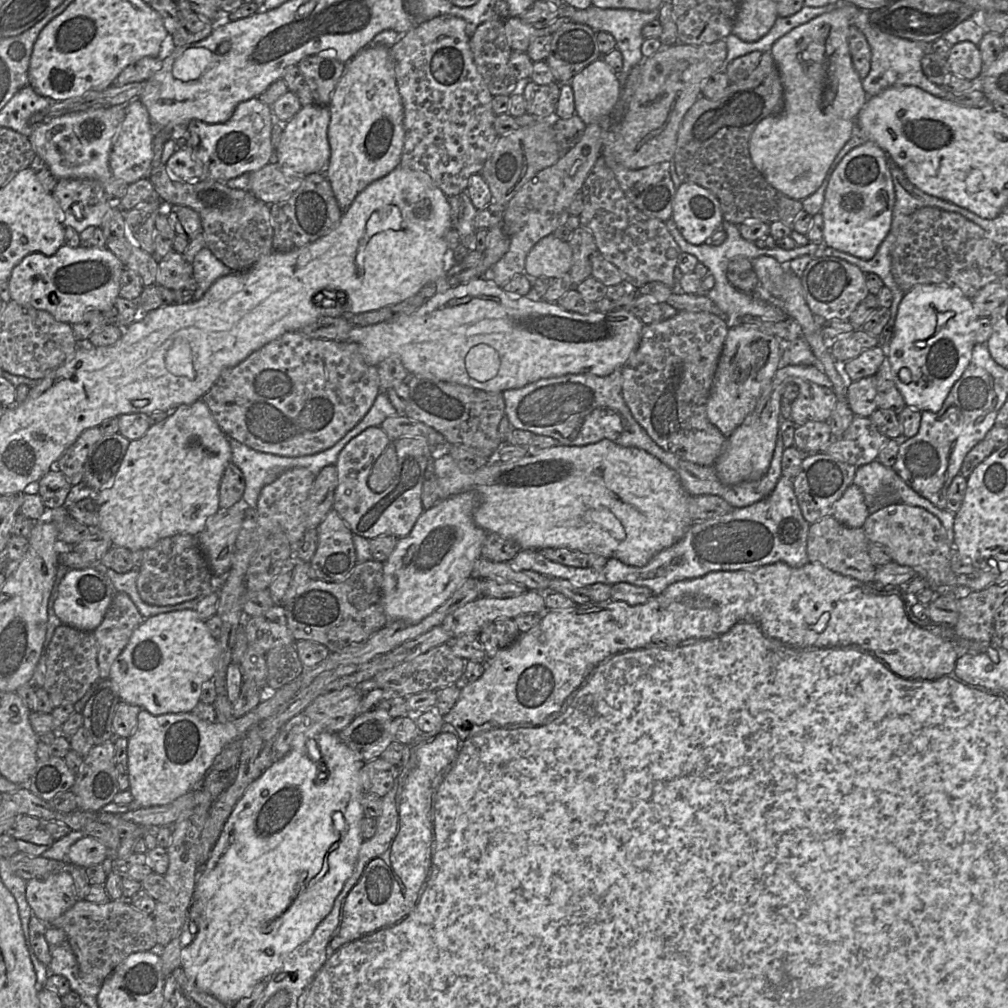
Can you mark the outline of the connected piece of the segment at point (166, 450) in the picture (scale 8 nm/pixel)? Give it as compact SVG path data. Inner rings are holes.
M200 399L192 404L178 406L176 409L173 409L173 413L164 421L150 426L142 438L130 441L130 444L113 481L104 489L98 492L93 492L92 496L90 496L96 500L99 508L98 526L91 529L101 530L107 533L111 538L113 546L124 547L131 551L150 548L154 546L159 540L177 534L189 534L198 536L205 529L207 520L216 514L220 509L220 482L225 468L231 462L231 456L232 452L228 437L219 427L203 400Z

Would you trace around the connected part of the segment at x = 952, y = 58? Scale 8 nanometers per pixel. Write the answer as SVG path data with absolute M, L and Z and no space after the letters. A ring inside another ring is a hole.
M963 41L953 45L946 58L951 74L977 82L982 74L983 62L978 45Z

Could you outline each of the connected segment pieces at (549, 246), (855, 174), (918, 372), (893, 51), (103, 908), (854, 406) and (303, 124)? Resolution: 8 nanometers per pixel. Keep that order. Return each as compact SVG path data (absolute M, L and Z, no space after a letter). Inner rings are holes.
M551 233L531 248L525 260L524 272L535 278L556 278L569 273L571 264L572 250L568 242Z
M868 140L847 153L831 175L820 211L823 242L862 260L872 259L890 231L894 204L895 191L887 155Z
M919 284L904 293L898 306L888 360L906 406L921 412L941 410L952 387L970 364L978 319L971 298L956 288ZM902 368L911 371L910 383L901 380Z
M859 10L852 20L864 35L871 49L871 68L869 74L862 79L862 87L869 97L880 94L887 88L895 86L914 86L946 101L952 102L952 97L927 79L922 70L922 58L927 54L927 47L931 43L910 41L881 32L871 25L869 14L871 11Z
M77 900L49 926L62 929L78 963L84 982L102 985L114 968L132 953L157 951L156 929L152 915L135 909L129 900L110 900L98 904Z
M876 376L852 381L847 390L847 402L855 416L870 417L878 409Z
M311 104L302 106L300 110L286 123L278 145L274 148L275 162L285 173L300 175L304 178L312 173L325 174L330 158L328 143L328 126L330 112L328 106Z

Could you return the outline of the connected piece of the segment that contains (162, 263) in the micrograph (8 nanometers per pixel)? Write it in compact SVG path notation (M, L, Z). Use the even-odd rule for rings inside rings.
M171 251L158 262L156 283L170 290L176 290L193 275L193 265L184 255Z

